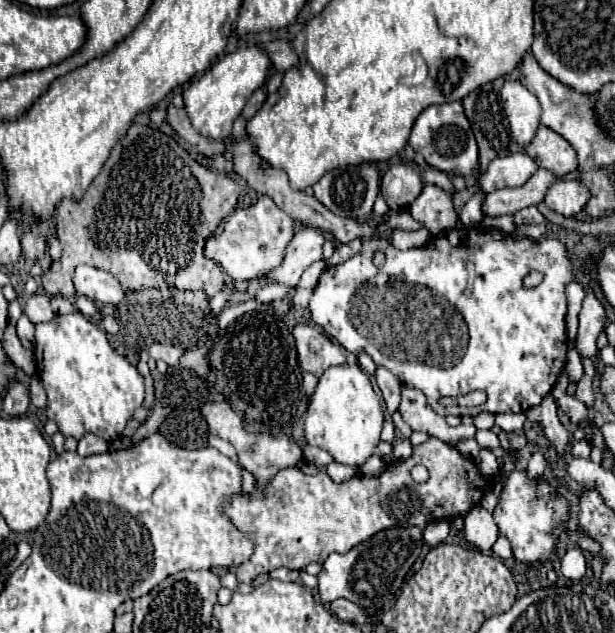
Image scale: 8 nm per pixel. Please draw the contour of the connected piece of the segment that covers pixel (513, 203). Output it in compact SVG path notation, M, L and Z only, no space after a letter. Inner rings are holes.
M540 168L524 186L518 188L502 188L486 196L486 202L482 206L482 212L486 216L502 216L502 214L514 214L522 208L536 206L546 198L546 190L558 182L558 180L578 180L582 176L580 168L576 168L570 174L558 176L546 168Z

